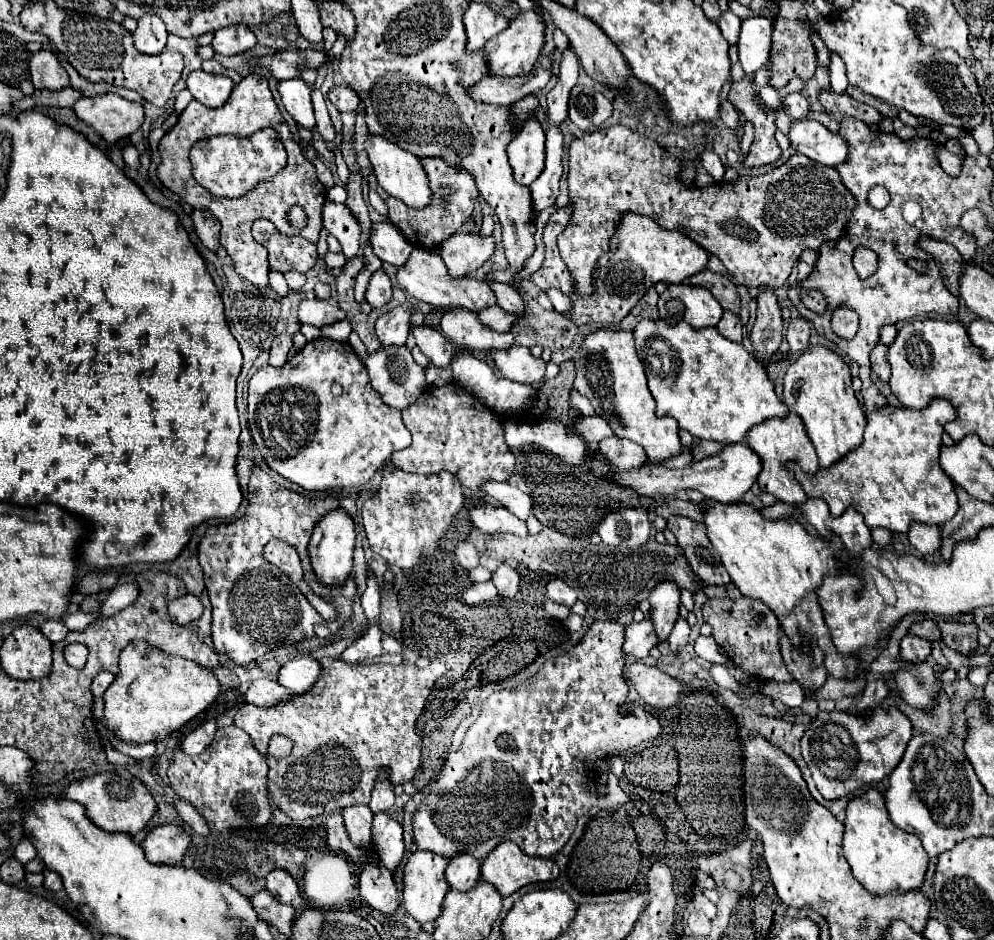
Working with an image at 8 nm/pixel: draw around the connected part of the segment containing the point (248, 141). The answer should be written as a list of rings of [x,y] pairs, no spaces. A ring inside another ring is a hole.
[[[271,128],[259,130],[253,136],[213,136],[199,140],[191,148],[191,164],[195,180],[205,186],[217,198],[239,198],[247,194],[261,180],[273,178],[287,162],[287,152],[279,140],[279,134]]]

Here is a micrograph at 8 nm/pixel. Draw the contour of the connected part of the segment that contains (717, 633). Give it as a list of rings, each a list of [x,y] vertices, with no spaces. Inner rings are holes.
[[[741,596],[737,600],[711,598],[703,604],[703,620],[709,626],[713,626],[715,642],[743,672],[757,680],[791,682],[791,674],[787,672],[783,658],[779,654],[779,622],[775,614],[767,606],[763,606],[763,602],[757,602],[747,596]]]

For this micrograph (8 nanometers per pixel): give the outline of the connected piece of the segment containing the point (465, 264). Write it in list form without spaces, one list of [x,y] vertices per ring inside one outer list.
[[[455,232],[441,246],[441,258],[447,260],[447,270],[453,278],[467,276],[481,268],[495,252],[495,238],[481,232]]]

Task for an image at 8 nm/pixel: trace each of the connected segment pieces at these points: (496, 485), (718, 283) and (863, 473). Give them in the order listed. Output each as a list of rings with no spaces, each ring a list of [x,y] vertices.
[[[483,482],[483,490],[487,496],[499,500],[507,510],[511,510],[521,520],[527,520],[533,514],[533,498],[523,494],[519,488],[509,482]]]
[[[701,270],[699,274],[689,278],[689,284],[707,288],[719,300],[723,310],[731,310],[739,314],[739,292],[737,292],[735,282],[729,276],[715,274],[711,270]]]
[[[933,400],[923,410],[883,406],[867,414],[861,446],[835,466],[821,468],[817,474],[805,474],[797,462],[787,462],[787,468],[795,472],[795,478],[809,498],[827,502],[833,516],[841,516],[847,508],[855,508],[865,516],[869,528],[881,526],[903,534],[909,530],[911,522],[943,524],[959,510],[955,484],[939,464],[943,426],[955,418],[955,408],[947,400]]]

